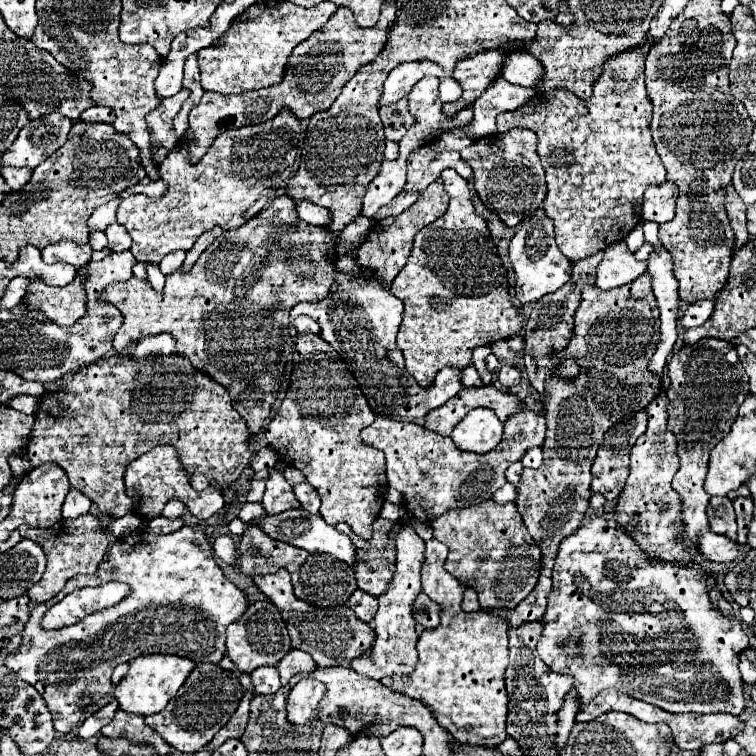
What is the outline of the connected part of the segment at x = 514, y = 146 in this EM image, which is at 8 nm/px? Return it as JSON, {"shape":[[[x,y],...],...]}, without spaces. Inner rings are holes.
{"shape":[[[514,128],[508,134],[492,134],[464,148],[462,160],[474,170],[474,190],[484,206],[498,214],[506,226],[518,226],[540,208],[546,196],[544,170],[536,154],[536,134],[532,130]]]}

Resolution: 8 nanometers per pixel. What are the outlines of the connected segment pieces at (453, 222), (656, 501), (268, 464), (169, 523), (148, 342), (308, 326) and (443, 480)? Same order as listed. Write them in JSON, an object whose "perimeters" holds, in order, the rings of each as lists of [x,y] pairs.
{"perimeters":[[[[444,170],[442,180],[450,197],[448,210],[436,222],[428,224],[420,234],[416,234],[410,258],[392,282],[392,294],[404,302],[404,318],[398,330],[398,348],[404,354],[408,372],[422,388],[428,388],[444,366],[466,368],[472,362],[472,350],[476,346],[506,340],[520,332],[524,322],[522,312],[510,302],[510,294],[506,294],[508,284],[498,284],[500,280],[506,280],[498,278],[504,276],[504,266],[484,218],[474,214],[468,182],[454,170]]],[[[660,392],[660,396],[656,396],[656,400],[652,400],[652,404],[648,404],[646,408],[648,430],[632,446],[630,474],[616,506],[616,522],[652,560],[668,560],[672,564],[688,566],[690,554],[682,540],[684,524],[680,518],[680,496],[670,486],[674,474],[678,472],[678,456],[676,438],[666,428],[666,406],[668,396]]],[[[266,446],[266,448],[260,448],[260,450],[252,456],[250,468],[252,468],[254,472],[274,468],[276,460],[278,460],[278,454],[276,454],[270,446]]],[[[158,516],[158,518],[152,518],[146,528],[150,534],[170,534],[170,532],[176,532],[184,526],[184,520],[182,518],[176,518],[176,520],[168,520],[164,516]]],[[[158,334],[158,336],[148,336],[140,340],[132,356],[142,358],[146,354],[174,354],[174,352],[176,352],[176,340],[168,334]]],[[[298,316],[298,318],[294,320],[294,328],[298,330],[298,334],[302,334],[302,332],[320,334],[320,328],[318,328],[318,324],[316,324],[312,318],[308,318],[308,316]]],[[[522,410],[506,420],[504,436],[496,450],[488,454],[472,454],[458,450],[452,438],[444,438],[424,426],[378,416],[368,428],[362,430],[362,442],[384,452],[388,486],[402,490],[404,508],[416,520],[430,524],[442,512],[490,500],[492,494],[506,484],[506,468],[512,462],[522,460],[526,450],[544,444],[544,432],[544,410]]]]}

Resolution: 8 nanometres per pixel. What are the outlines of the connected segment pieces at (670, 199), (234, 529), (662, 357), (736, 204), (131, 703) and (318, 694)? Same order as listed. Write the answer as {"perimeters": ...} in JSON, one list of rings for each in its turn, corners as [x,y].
{"perimeters":[[[[664,182],[664,184],[650,184],[644,192],[644,212],[642,216],[646,220],[654,220],[654,222],[668,222],[674,218],[674,204],[676,204],[676,196],[678,196],[678,188],[672,182]]],[[[302,508],[298,510],[286,510],[282,514],[276,514],[276,516],[266,516],[266,518],[258,518],[258,520],[250,520],[250,522],[242,522],[240,518],[234,518],[230,524],[228,524],[228,530],[232,536],[242,536],[244,530],[248,526],[258,526],[266,536],[270,536],[272,540],[280,540],[280,542],[286,542],[286,544],[292,544],[296,548],[304,548],[308,552],[326,552],[346,564],[354,564],[354,556],[356,556],[356,550],[350,542],[350,538],[342,532],[338,532],[334,526],[326,524],[324,518],[320,518],[318,514],[310,514],[310,512],[304,512]]],[[[654,246],[648,258],[648,274],[652,276],[652,290],[658,300],[660,324],[662,324],[660,342],[650,360],[650,368],[652,368],[652,374],[662,376],[666,368],[666,358],[676,344],[676,324],[678,324],[678,308],[680,308],[676,276],[672,272],[672,256],[666,248]]],[[[728,184],[728,188],[726,188],[724,206],[726,206],[726,214],[728,214],[730,226],[734,230],[734,236],[736,236],[736,248],[742,248],[750,240],[750,234],[746,230],[746,208],[744,208],[744,202],[740,200],[740,196],[736,196],[736,190],[732,188],[732,184]]],[[[148,654],[148,656],[138,656],[136,660],[130,662],[128,674],[120,680],[120,684],[114,690],[114,698],[118,700],[118,708],[130,714],[138,716],[150,716],[166,708],[170,698],[178,692],[178,688],[184,684],[188,674],[194,670],[194,662],[180,658],[180,656],[170,656],[170,654]]],[[[302,678],[288,696],[288,720],[292,724],[316,724],[314,718],[320,698],[324,696],[324,684],[312,678]]]]}

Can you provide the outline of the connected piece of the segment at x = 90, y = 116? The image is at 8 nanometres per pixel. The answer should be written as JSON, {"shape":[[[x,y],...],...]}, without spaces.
{"shape":[[[92,106],[80,116],[80,120],[84,122],[106,122],[106,124],[112,124],[114,118],[116,114],[112,112],[112,108],[106,108],[106,106]]]}

